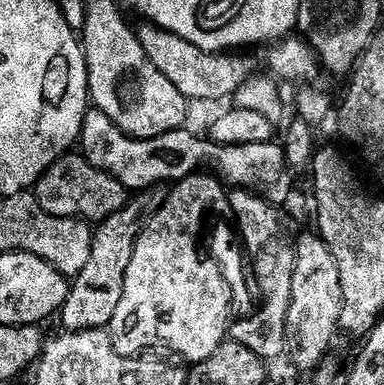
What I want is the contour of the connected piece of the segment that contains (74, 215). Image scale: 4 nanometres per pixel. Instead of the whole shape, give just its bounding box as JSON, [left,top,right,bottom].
[32,153,128,221]

